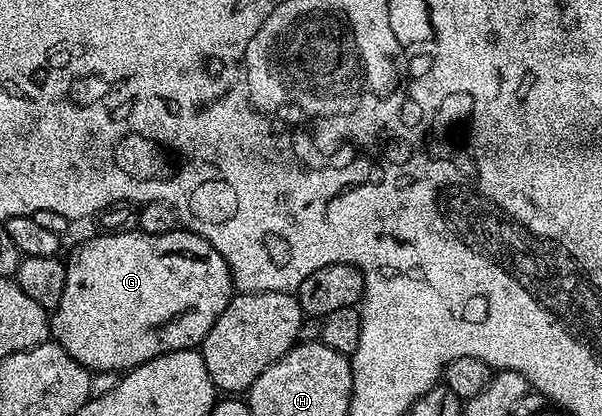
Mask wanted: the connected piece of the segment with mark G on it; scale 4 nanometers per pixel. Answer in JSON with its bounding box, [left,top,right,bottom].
[50,228,236,372]

